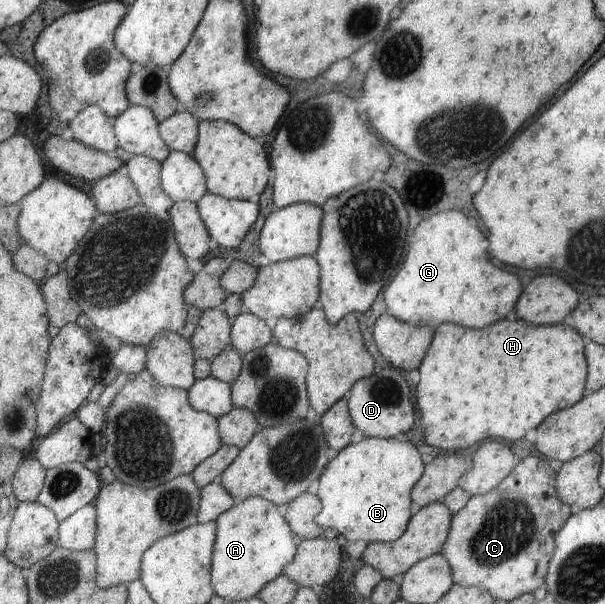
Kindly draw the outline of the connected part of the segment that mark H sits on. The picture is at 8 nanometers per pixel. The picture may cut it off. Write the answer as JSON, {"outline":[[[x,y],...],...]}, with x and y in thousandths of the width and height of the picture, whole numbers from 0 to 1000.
{"outline":[[[858,528],[851,531],[825,531],[815,538],[805,538],[798,545],[769,543],[749,538],[745,533],[732,533],[717,541],[712,568],[706,573],[701,593],[691,608],[693,631],[686,646],[686,664],[693,687],[696,687],[696,704],[699,705],[699,730],[707,738],[722,743],[772,743],[798,727],[821,724],[835,730],[851,730],[861,727],[873,710],[886,709],[909,684],[939,675],[954,667],[967,652],[965,634],[969,626],[969,594],[965,589],[965,570],[969,563],[960,558],[944,540],[936,536],[886,540],[871,536]]]}

